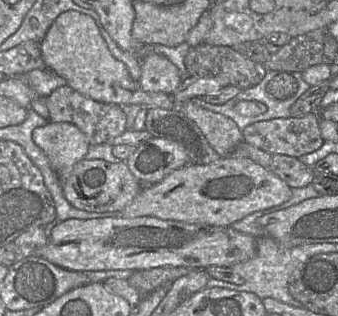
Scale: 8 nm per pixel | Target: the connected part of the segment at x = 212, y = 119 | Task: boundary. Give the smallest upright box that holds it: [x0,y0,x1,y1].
[177,101,244,157]

